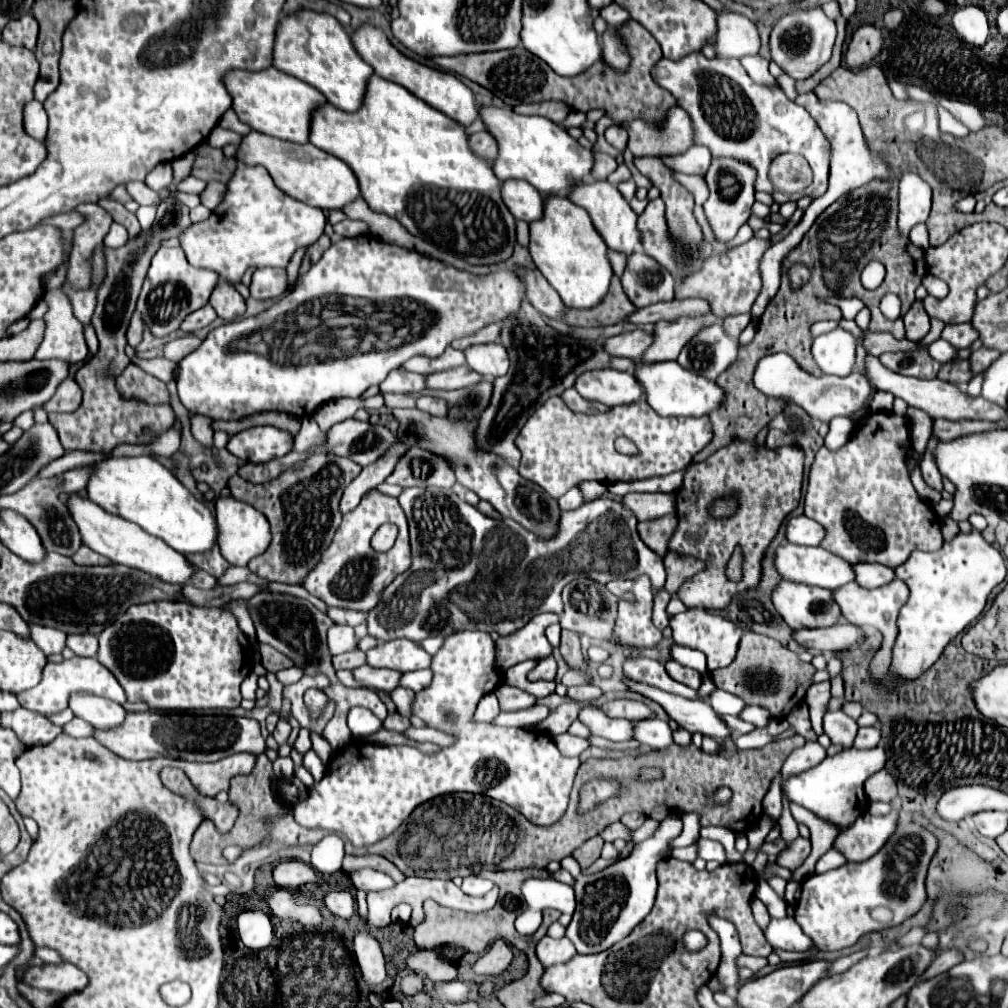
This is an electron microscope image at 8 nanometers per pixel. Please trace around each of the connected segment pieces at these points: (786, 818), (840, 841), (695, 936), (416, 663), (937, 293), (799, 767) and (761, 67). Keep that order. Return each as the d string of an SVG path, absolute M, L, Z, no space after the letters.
M783 792L783 812L781 812L781 818L779 818L779 826L781 826L781 836L789 846L799 836L799 832L797 832L797 822L789 812L789 800L787 800L785 792Z
M893 808L887 816L871 816L869 812L859 816L853 826L837 834L833 848L837 848L847 862L863 862L881 850L897 824L899 808Z
M689 930L689 932L685 934L685 946L687 946L689 950L701 950L705 944L707 944L707 940L705 940L705 936L703 936L701 932Z
M389 640L367 652L367 664L375 668L399 668L401 672L421 670L431 666L431 654L421 644L409 640Z
M931 277L927 280L926 290L929 295L939 299L944 298L949 292L947 284L936 277Z
M807 742L805 746L795 748L795 750L785 758L785 762L783 762L783 766L781 766L781 772L779 772L779 774L781 774L781 790L783 790L783 784L787 782L787 778L797 776L797 774L801 774L801 772L817 766L825 756L827 756L827 754L825 754L825 750L821 748L819 742Z
M745 56L745 58L741 58L741 64L743 64L743 68L747 70L747 74L749 74L757 84L771 86L771 88L777 86L775 78L769 74L769 68L767 68L769 62L767 62L765 58L761 58L761 56Z

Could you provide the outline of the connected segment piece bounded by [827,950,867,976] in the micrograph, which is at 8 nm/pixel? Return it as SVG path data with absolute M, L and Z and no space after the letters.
M861 950L861 952L855 952L855 954L851 954L851 956L845 956L845 958L839 958L839 960L835 960L831 966L829 966L829 970L827 970L827 976L833 976L833 974L841 974L841 972L845 972L847 968L851 968L853 964L857 964L861 958L865 958L867 956L867 950Z

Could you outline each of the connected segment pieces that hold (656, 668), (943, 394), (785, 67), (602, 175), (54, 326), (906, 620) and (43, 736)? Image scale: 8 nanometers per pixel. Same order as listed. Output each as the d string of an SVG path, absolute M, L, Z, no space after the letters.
M627 658L623 662L623 672L627 678L635 680L635 682L645 682L649 686L661 688L665 692L683 696L683 698L697 698L697 692L691 688L685 688L685 684L675 682L667 672L665 666L659 660L651 660L651 658Z
M867 356L867 374L871 378L871 382L879 388L879 390L887 390L893 396L903 398L909 406L915 406L923 412L927 412L931 418L945 418L945 420L989 420L989 422L999 422L1003 416L1003 408L985 400L983 396L969 396L961 386L945 382L945 380L921 380L921 378L911 378L911 376L901 376L897 372L891 372L889 368L885 368L879 358L875 356Z
M821 6L809 10L795 10L781 16L769 36L771 60L777 62L779 68L795 80L805 80L813 76L831 58L833 44L835 44L835 22L829 16L825 16Z
M593 154L593 178L595 180L605 180L615 168L617 168L617 162L609 154Z
M63 262L57 270L53 270L51 274L45 276L45 290L49 296L45 296L45 302L49 304L49 312L45 314L45 322L47 322L47 330L45 330L45 340L41 342L41 346L35 352L37 360L47 360L47 358L59 358L59 360L69 360L71 364L75 362L83 362L85 356L89 354L85 338L83 338L83 326L79 324L79 320L73 316L71 310L71 302L69 298L61 292L63 280L65 280L65 272L67 272L69 262Z
M971 530L969 534L961 532L953 542L945 542L943 548L937 552L913 552L913 556L909 556L905 564L895 568L895 576L909 586L911 594L897 618L897 640L893 646L893 658L889 666L891 680L887 682L889 692L899 688L901 684L907 684L919 678L925 670L929 670L939 660L945 646L959 632L963 632L969 624L973 624L979 618L979 614L985 608L987 596L999 582L1003 582L1005 574L1007 574L1007 568L1005 568L1001 552L993 548L989 542L985 542L977 530Z
M19 708L13 712L3 712L1 714L1 726L11 728L21 736L21 740L27 746L39 746L39 744L49 744L61 734L61 728L51 724L45 716Z

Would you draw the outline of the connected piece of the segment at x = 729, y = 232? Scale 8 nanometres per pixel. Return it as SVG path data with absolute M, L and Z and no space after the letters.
M713 158L711 160L711 166L705 174L705 182L711 190L711 196L703 208L705 208L705 214L707 214L707 220L713 228L713 232L721 244L727 244L751 216L751 206L755 202L755 196L753 196L755 178L757 178L757 170L743 160L735 160L735 158Z

